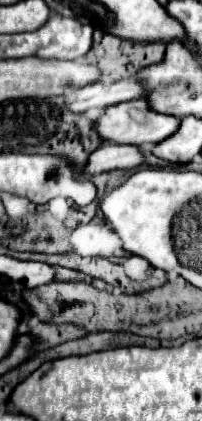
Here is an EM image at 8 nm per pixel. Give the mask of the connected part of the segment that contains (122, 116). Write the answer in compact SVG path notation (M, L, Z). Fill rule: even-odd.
M137 98L137 100L129 100L129 102L119 102L115 106L109 106L97 118L97 122L95 122L95 130L97 130L97 134L101 134L101 138L105 142L135 144L135 146L141 146L141 144L157 144L157 142L165 140L167 136L171 136L177 128L179 128L179 118L149 110L145 98Z

